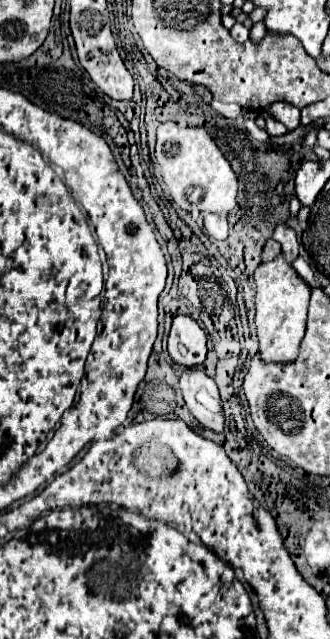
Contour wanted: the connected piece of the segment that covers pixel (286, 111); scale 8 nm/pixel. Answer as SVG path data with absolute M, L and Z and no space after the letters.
M276 102L272 106L268 106L266 110L274 120L282 122L288 130L294 130L300 126L300 108L288 104L288 102Z

